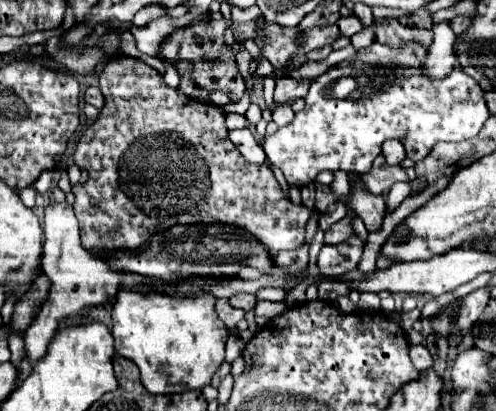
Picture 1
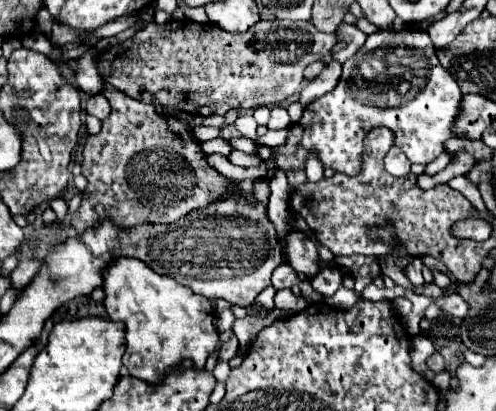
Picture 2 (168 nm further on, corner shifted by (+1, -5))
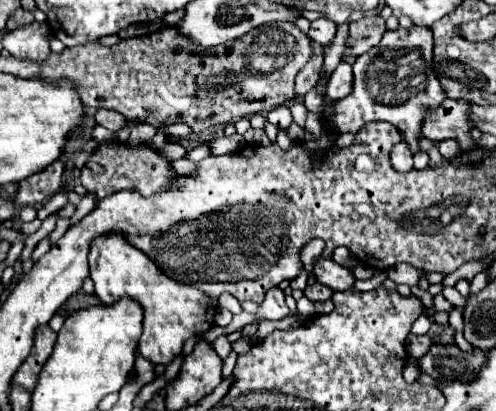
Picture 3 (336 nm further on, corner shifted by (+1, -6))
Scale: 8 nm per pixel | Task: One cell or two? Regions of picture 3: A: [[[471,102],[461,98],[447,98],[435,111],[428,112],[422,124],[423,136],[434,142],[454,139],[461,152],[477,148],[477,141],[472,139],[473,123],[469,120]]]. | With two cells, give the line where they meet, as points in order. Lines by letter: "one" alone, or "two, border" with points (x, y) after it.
A: one

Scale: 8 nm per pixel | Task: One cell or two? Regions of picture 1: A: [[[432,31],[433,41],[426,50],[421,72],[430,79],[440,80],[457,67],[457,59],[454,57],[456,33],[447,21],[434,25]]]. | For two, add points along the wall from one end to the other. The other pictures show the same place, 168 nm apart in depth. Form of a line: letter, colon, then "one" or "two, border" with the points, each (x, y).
A: one

